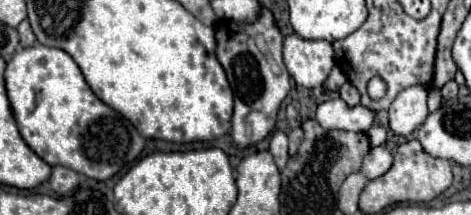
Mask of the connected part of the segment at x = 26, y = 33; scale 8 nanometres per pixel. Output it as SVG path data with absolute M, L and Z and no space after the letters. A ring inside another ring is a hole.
M28 20L20 22L18 34L20 34L20 44L22 44L22 46L32 46L32 44L36 42L36 36L34 36L34 32L32 32L32 28L30 28L30 24L28 24Z

